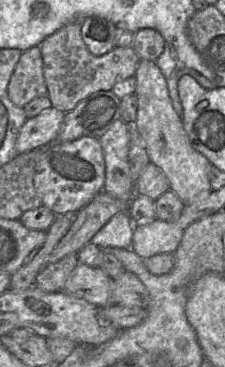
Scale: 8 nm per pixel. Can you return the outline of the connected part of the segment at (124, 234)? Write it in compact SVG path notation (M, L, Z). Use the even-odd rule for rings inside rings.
M127 211L118 212L93 236L90 243L102 249L131 248L134 226Z

